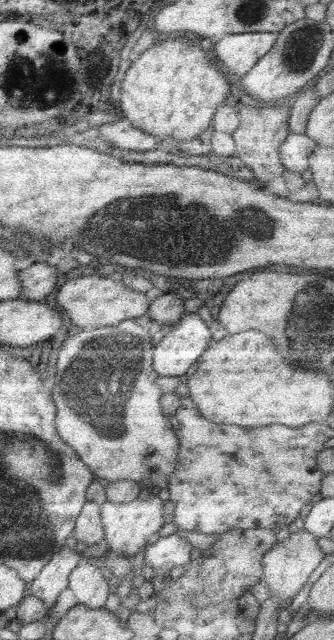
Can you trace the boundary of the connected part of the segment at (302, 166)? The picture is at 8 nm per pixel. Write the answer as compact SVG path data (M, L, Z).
M288 133L284 141L278 145L278 156L286 171L300 174L308 168L308 155L316 147L305 133Z

